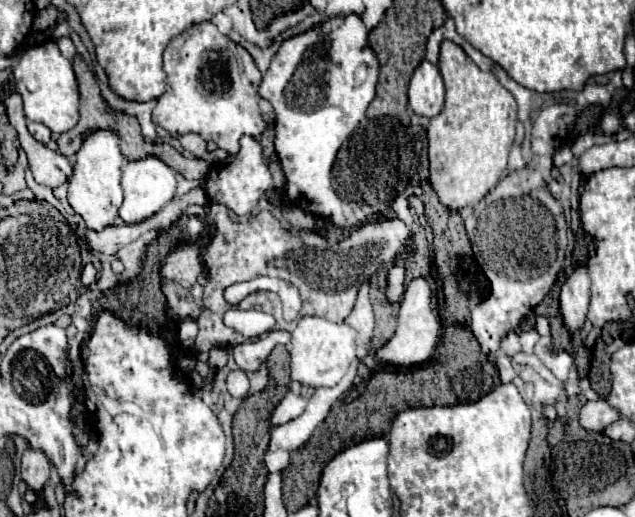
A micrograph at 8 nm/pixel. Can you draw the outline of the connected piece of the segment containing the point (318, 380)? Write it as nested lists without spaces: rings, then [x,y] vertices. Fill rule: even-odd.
[[[306,316],[300,318],[296,330],[292,332],[290,342],[290,370],[292,380],[298,380],[304,386],[336,386],[342,376],[348,372],[354,358],[354,330],[346,324],[336,324],[326,318]]]

